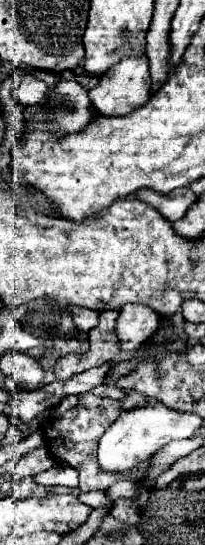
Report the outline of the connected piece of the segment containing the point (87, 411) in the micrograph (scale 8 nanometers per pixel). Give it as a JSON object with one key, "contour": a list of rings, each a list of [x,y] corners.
{"contour":[[[89,398],[89,400],[79,400],[79,404],[71,408],[65,416],[43,424],[43,432],[45,432],[45,438],[49,438],[49,448],[51,448],[53,458],[67,462],[79,472],[79,488],[83,492],[107,490],[111,484],[123,478],[123,476],[111,476],[111,472],[103,472],[97,464],[97,440],[103,436],[107,426],[111,426],[119,418],[119,410],[121,406],[113,400]]]}

